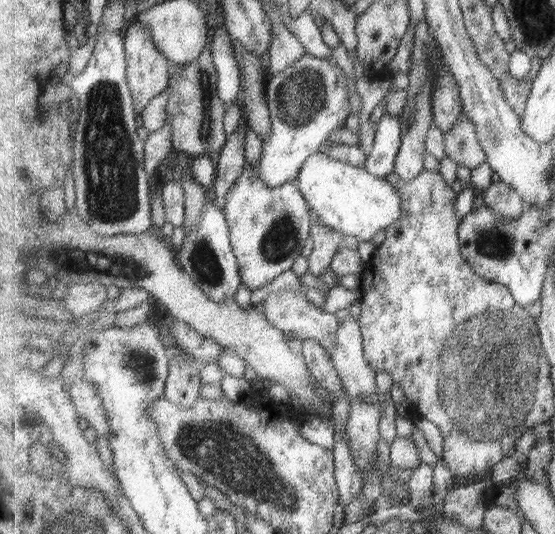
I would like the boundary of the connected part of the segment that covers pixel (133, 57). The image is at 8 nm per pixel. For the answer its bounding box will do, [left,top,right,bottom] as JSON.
[124,21,173,114]

